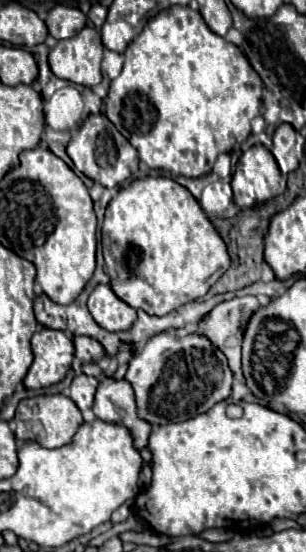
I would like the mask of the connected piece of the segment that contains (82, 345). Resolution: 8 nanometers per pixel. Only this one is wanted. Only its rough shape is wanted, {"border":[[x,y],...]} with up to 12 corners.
{"border":[[75,336],[75,356],[87,362],[99,362],[103,346],[87,336]]}

